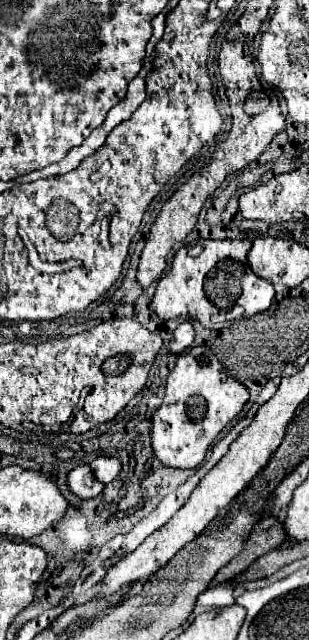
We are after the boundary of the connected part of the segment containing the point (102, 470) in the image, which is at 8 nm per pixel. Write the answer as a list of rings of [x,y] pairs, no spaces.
[[[97,457],[91,463],[91,469],[101,483],[111,483],[121,471],[121,459],[119,457]]]

